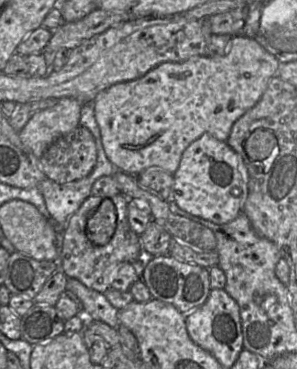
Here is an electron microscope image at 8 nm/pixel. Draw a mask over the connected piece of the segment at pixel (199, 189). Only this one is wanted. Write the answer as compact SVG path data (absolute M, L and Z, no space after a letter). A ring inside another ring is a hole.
M209 133L202 134L184 150L173 178L171 196L174 202L192 215L225 224L242 212L247 193L241 191L239 155L226 142Z

